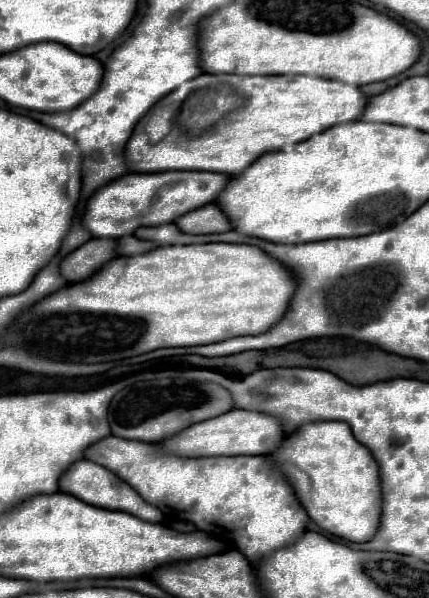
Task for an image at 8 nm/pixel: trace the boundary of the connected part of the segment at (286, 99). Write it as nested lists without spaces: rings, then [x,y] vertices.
[[[201,74],[195,80],[183,84],[179,90],[169,94],[163,102],[183,100],[189,92],[195,88],[215,86],[215,84],[229,84],[237,92],[247,96],[247,102],[243,108],[231,112],[227,116],[227,124],[215,126],[213,130],[201,134],[201,136],[185,136],[177,128],[171,130],[161,142],[151,144],[149,136],[145,134],[145,118],[137,124],[131,140],[127,142],[127,164],[131,172],[149,172],[157,170],[155,166],[149,168],[149,152],[153,150],[191,150],[191,170],[209,170],[209,172],[221,172],[221,174],[241,174],[257,162],[261,156],[277,152],[285,146],[293,146],[297,142],[309,140],[313,134],[319,134],[323,130],[329,130],[331,126],[355,122],[361,120],[369,96],[363,94],[359,86],[327,80],[327,78],[315,78],[315,76],[235,76],[235,74]]]

